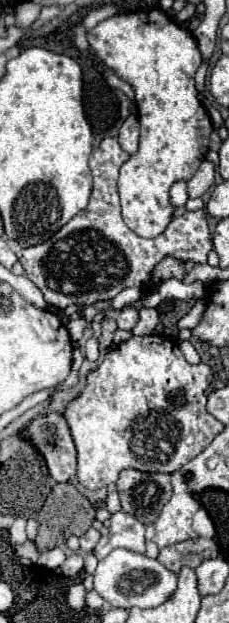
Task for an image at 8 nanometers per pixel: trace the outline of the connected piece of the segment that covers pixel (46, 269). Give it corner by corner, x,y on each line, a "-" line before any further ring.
104,138
90,158
90,170
94,178
94,190
86,210
76,214
64,228
60,228
50,240
24,248
18,254
26,276
42,290
44,300
60,310
66,306
94,306
100,300
112,300
126,286
144,286
152,278
156,262
172,256
183,262
195,264
207,262
213,249
208,232
206,212
186,212
174,218
170,226
152,240
144,240
134,232
124,232
124,220
120,214
116,178
118,168
128,160
128,154
118,146
116,138

